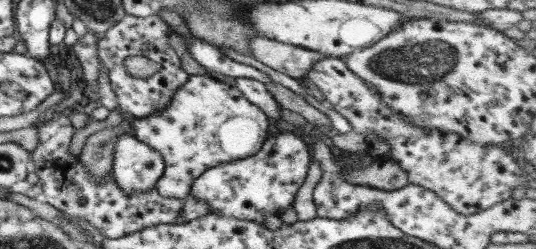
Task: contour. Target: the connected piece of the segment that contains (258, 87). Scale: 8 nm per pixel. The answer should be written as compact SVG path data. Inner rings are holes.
M235 78L233 85L243 96L254 105L257 105L261 111L265 112L267 117L273 119L274 123L279 123L281 116L281 105L277 103L273 95L268 91L266 85L259 81L247 78Z

